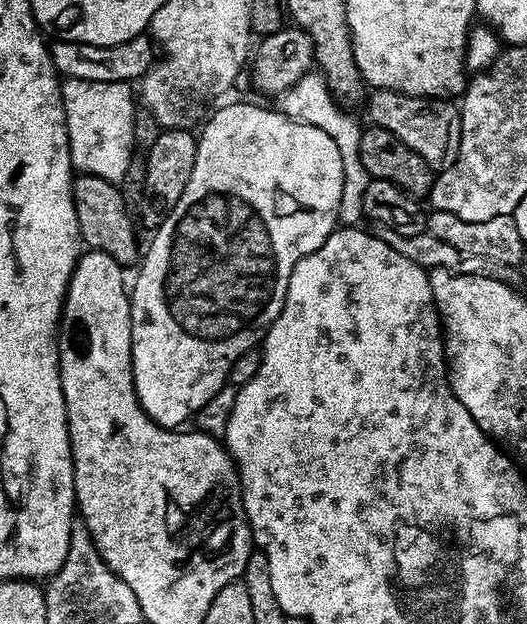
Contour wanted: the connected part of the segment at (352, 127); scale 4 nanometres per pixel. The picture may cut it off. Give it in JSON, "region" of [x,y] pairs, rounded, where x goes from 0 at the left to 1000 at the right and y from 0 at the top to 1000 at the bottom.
{"region":[[[590,117],[577,122],[562,136],[554,136],[545,146],[533,146],[524,154],[526,176],[533,178],[548,191],[577,200],[600,200],[600,207],[615,207],[630,226],[638,226],[638,239],[645,239],[645,258],[653,264],[653,303],[645,316],[643,353],[657,361],[679,361],[689,356],[687,330],[691,329],[691,303],[698,303],[704,284],[691,271],[683,258],[683,220],[689,205],[645,170],[619,133],[619,125],[607,117]]]}

